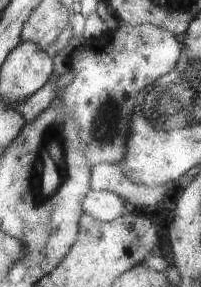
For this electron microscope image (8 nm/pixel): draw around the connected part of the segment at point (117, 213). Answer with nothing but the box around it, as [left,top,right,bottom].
[83,189,132,222]

